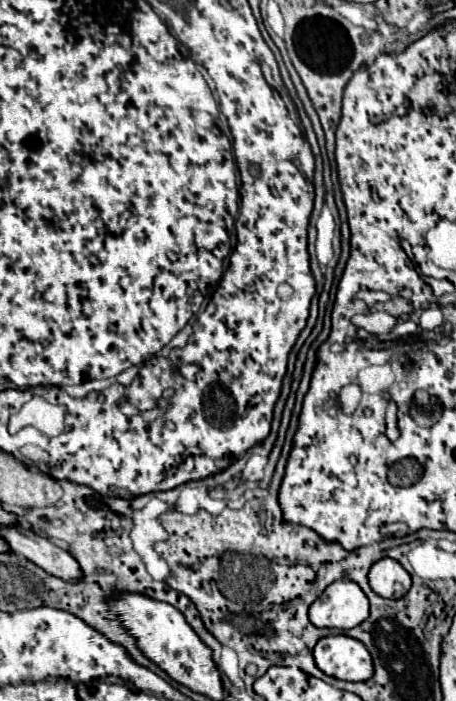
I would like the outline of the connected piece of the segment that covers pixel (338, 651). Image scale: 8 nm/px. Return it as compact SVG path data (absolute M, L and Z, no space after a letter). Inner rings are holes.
M349 635L323 637L315 649L317 667L343 681L367 681L373 677L373 659L367 647Z

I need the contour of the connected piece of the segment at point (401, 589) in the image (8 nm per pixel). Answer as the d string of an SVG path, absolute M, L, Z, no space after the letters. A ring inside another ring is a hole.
M381 559L369 571L371 589L385 599L401 599L411 587L411 575L395 559Z

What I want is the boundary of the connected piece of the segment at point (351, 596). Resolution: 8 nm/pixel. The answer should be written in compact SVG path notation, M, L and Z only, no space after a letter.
M355 581L331 583L309 607L309 619L315 627L351 629L369 617L369 599Z

